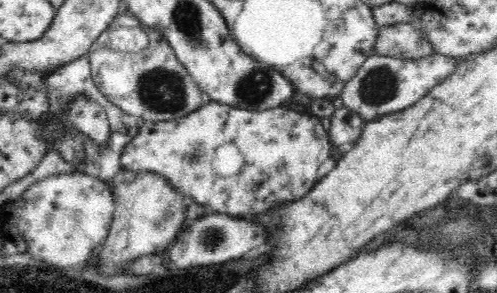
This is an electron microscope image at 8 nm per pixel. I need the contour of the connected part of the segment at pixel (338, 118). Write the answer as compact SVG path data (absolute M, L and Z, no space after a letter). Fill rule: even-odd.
M345 106L335 109L328 131L332 145L339 147L347 143L355 144L362 134L363 121L358 113Z

